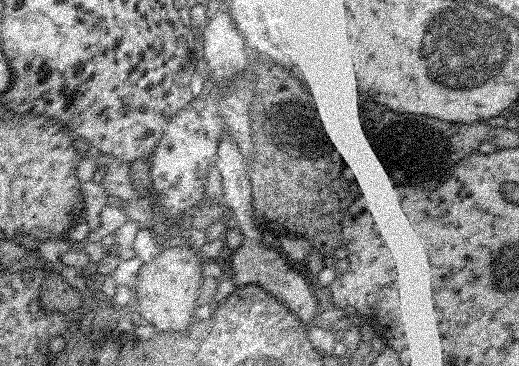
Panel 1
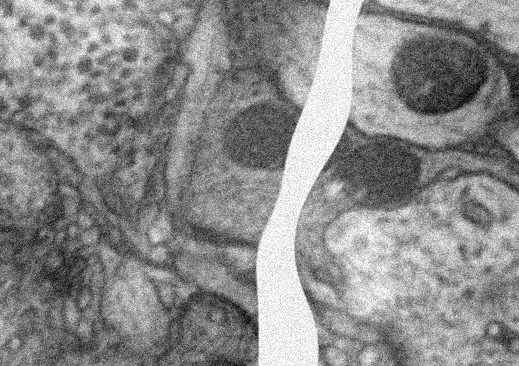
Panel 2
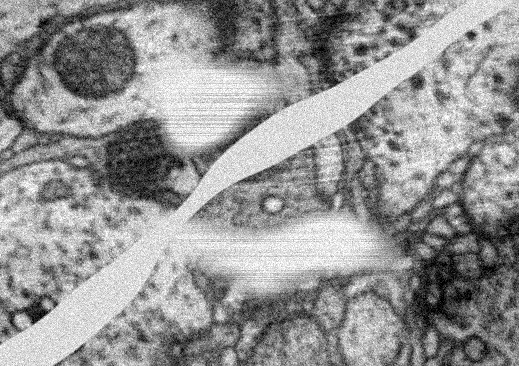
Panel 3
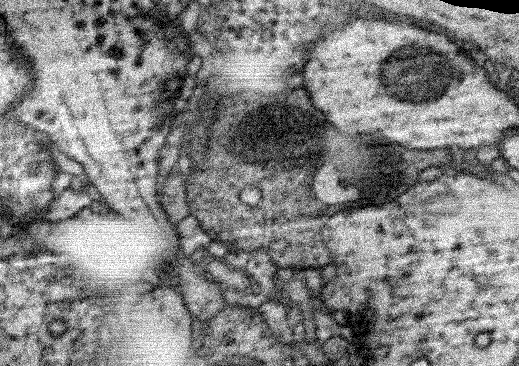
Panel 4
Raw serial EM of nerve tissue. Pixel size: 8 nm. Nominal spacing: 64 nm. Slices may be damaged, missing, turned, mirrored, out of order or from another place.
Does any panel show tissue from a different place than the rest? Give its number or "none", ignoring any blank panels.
none

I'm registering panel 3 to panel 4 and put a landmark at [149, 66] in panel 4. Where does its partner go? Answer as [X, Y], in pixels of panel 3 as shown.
[362, 55]

